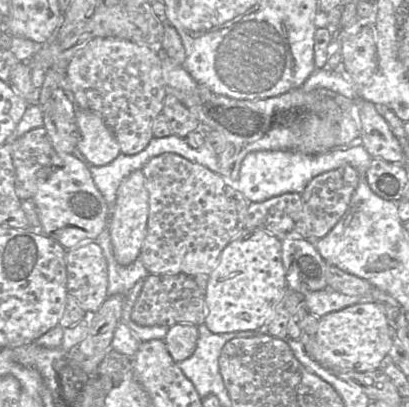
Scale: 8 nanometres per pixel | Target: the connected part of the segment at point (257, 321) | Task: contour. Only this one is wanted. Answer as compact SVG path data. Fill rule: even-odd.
M245 228L223 249L216 267L209 274L205 290L206 318L203 325L214 334L264 330L287 288L281 240L264 229Z

